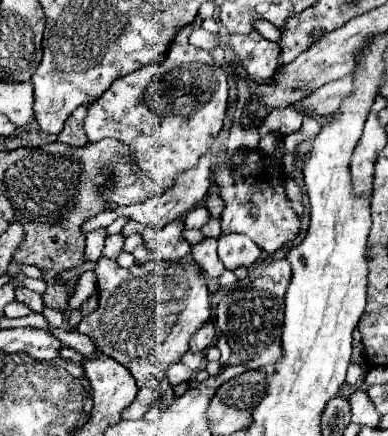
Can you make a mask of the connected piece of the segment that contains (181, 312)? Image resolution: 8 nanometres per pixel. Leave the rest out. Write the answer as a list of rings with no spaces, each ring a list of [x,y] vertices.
[[[129,220],[129,224],[123,228],[123,234],[141,234],[145,247],[151,252],[151,260],[131,268],[121,268],[109,258],[97,260],[95,274],[99,306],[93,314],[79,322],[77,332],[87,334],[103,354],[123,364],[135,378],[139,392],[133,404],[121,412],[123,420],[141,418],[163,396],[173,396],[173,388],[167,380],[167,368],[183,358],[183,354],[189,350],[191,336],[201,326],[211,322],[213,316],[209,288],[197,264],[175,268],[158,264],[183,260],[191,254],[191,244],[181,236],[183,228],[185,226],[181,220],[173,220],[161,230],[145,228],[143,224]]]

